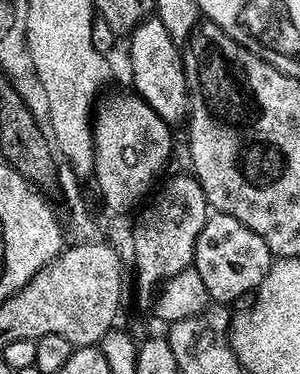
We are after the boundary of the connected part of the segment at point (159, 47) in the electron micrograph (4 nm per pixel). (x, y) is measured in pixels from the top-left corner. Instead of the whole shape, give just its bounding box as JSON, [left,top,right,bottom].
[131,19,190,127]

